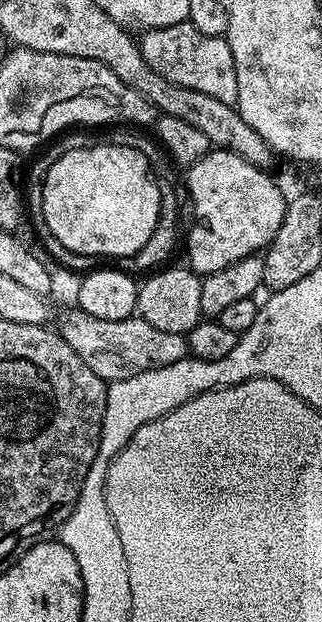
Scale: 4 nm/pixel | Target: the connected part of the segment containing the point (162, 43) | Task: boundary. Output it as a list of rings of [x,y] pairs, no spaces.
[[[190,22],[173,24],[169,28],[157,28],[156,30],[146,31],[138,39],[137,45],[141,56],[165,80],[177,84],[181,88],[193,88],[197,92],[205,92],[205,96],[217,96],[225,104],[235,106],[237,100],[237,68],[233,68],[233,52],[229,52],[229,44],[226,37],[201,36],[197,28],[193,28]]]

